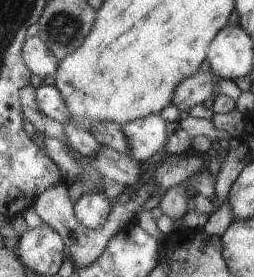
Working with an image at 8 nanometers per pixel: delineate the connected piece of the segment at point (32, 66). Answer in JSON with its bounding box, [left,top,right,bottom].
[22,36,59,78]

